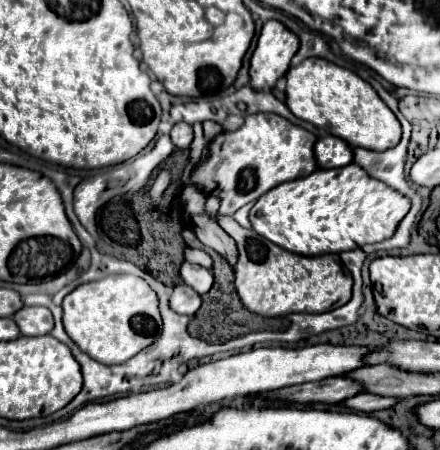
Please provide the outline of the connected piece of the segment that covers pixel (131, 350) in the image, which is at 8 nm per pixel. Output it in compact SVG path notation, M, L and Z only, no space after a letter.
M132 274L106 276L96 282L80 284L64 302L64 330L68 336L100 364L122 364L146 346L154 344L162 334L162 316L158 312L158 296L146 280Z

